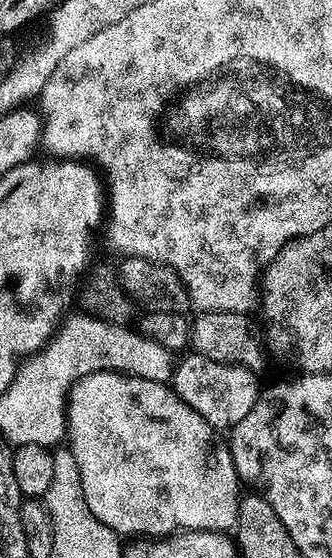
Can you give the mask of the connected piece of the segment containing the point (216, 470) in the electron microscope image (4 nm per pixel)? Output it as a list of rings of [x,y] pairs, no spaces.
[[[88,373],[77,382],[68,397],[68,426],[66,445],[78,463],[78,472],[82,481],[82,495],[87,507],[96,519],[110,527],[121,538],[127,539],[165,539],[181,531],[186,533],[228,533],[235,530],[238,519],[238,507],[242,496],[242,482],[236,473],[232,450],[227,444],[216,441],[217,430],[206,419],[189,408],[180,397],[163,381],[143,381],[135,375],[123,373]]]

